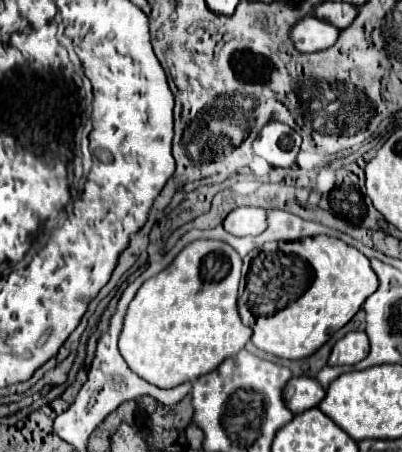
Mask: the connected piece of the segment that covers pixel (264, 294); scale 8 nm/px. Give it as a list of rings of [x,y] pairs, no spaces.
[[[317,235],[289,243],[265,243],[243,257],[243,283],[239,285],[237,309],[241,321],[253,329],[251,341],[257,349],[283,359],[303,359],[313,355],[337,329],[349,323],[365,299],[377,291],[377,285],[377,275],[367,257],[341,239]]]

